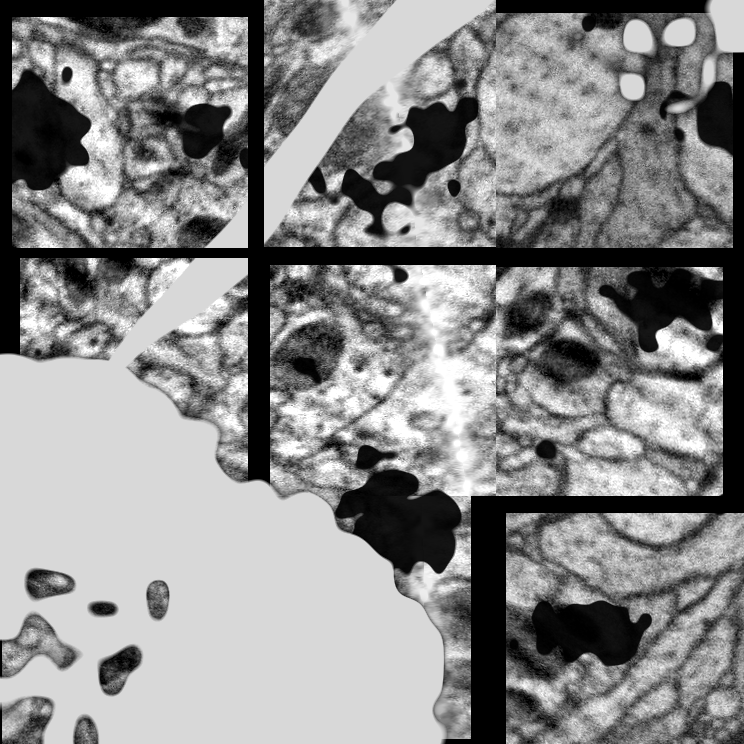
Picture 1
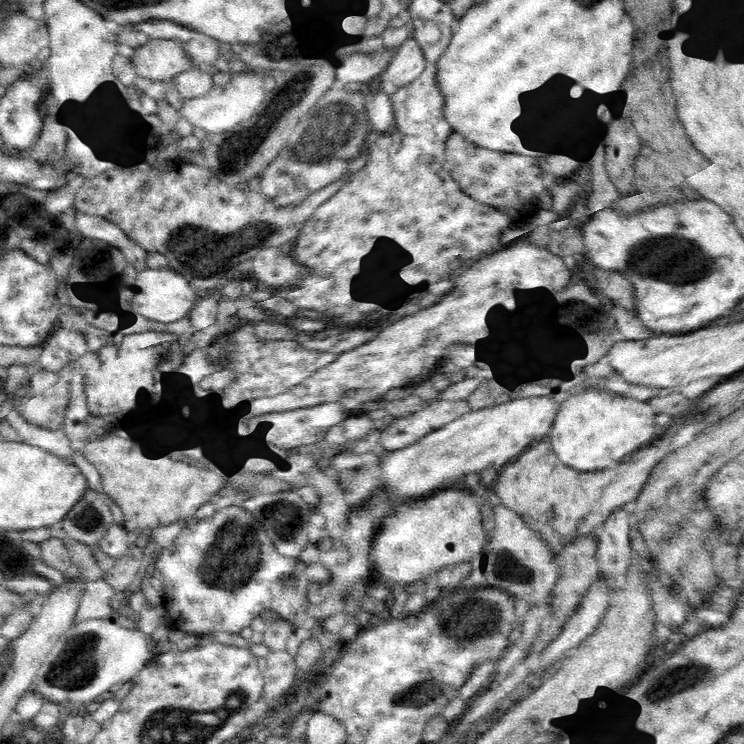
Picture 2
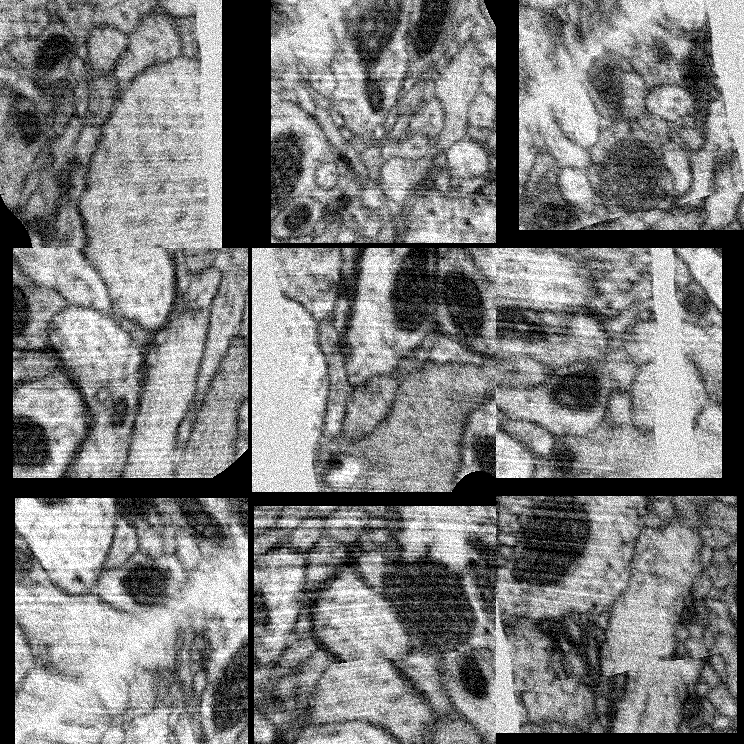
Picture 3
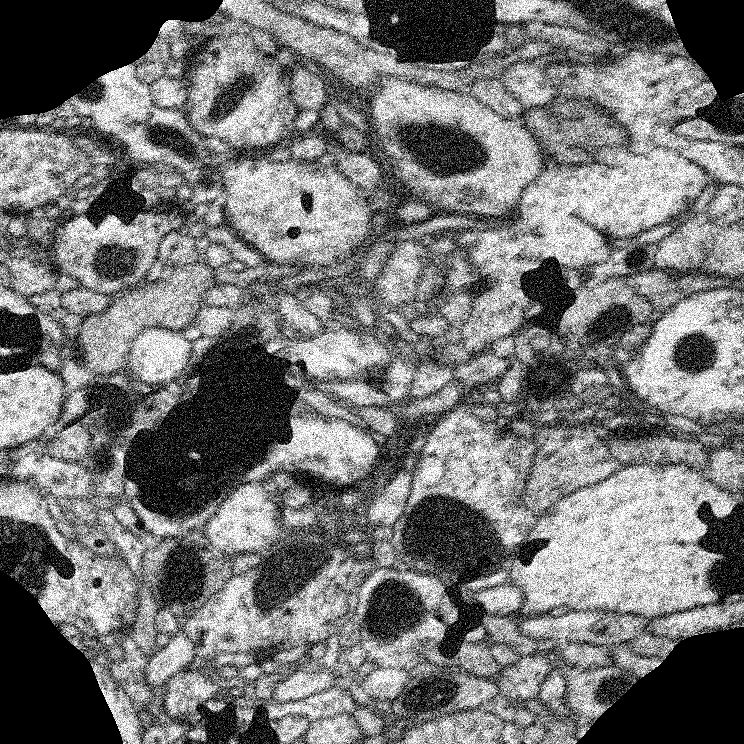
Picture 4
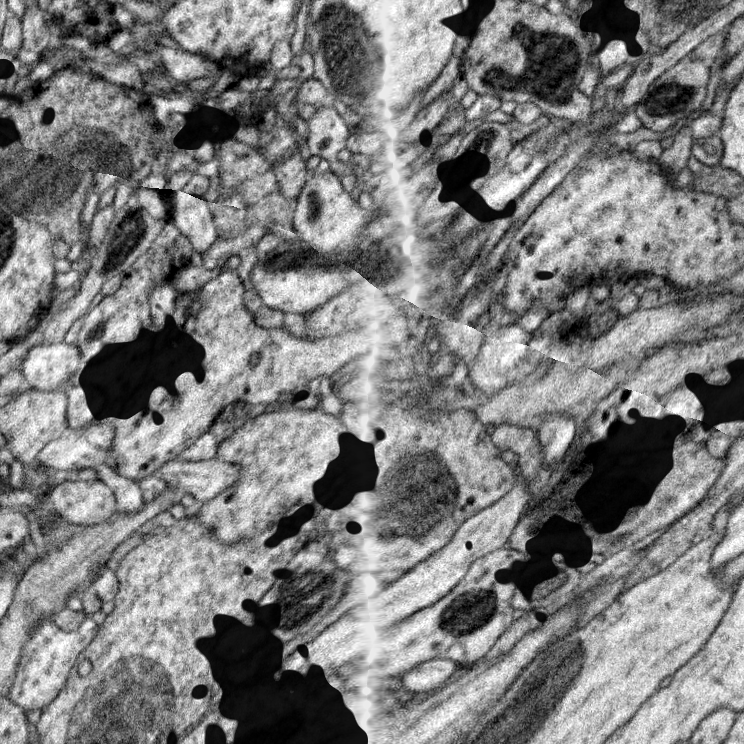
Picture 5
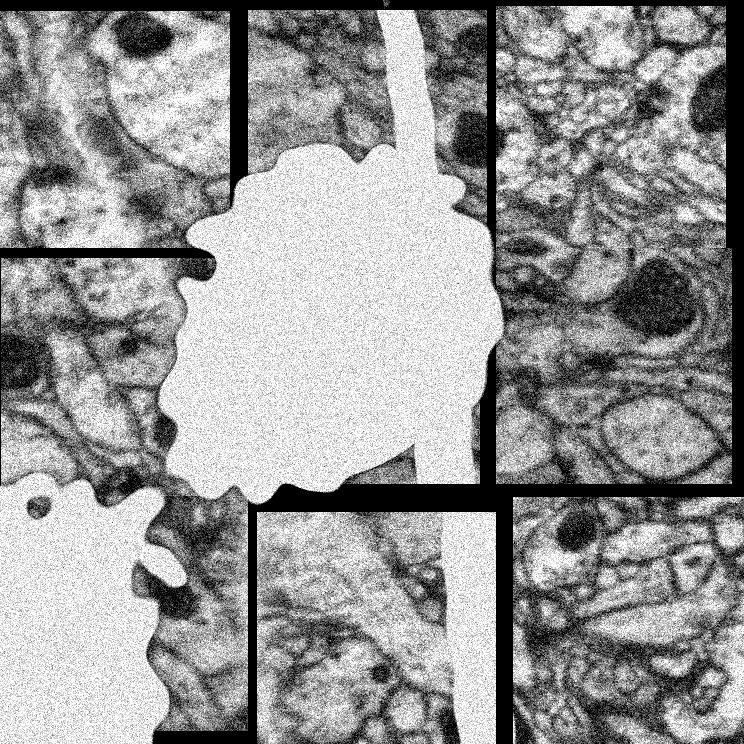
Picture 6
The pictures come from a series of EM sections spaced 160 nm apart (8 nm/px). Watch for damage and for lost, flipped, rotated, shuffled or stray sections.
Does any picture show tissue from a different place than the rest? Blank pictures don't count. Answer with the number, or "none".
5

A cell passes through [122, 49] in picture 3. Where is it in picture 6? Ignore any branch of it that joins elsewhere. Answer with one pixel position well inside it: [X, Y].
[360, 129]

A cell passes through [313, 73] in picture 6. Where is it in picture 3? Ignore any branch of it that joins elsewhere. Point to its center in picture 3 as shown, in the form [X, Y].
[180, 165]

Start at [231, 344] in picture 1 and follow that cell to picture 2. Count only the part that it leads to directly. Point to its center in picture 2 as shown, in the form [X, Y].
[202, 316]

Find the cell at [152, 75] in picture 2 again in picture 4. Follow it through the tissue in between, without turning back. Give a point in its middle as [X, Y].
[337, 734]

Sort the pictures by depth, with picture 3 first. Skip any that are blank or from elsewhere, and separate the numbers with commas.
3, 1, 2, 4, 6

